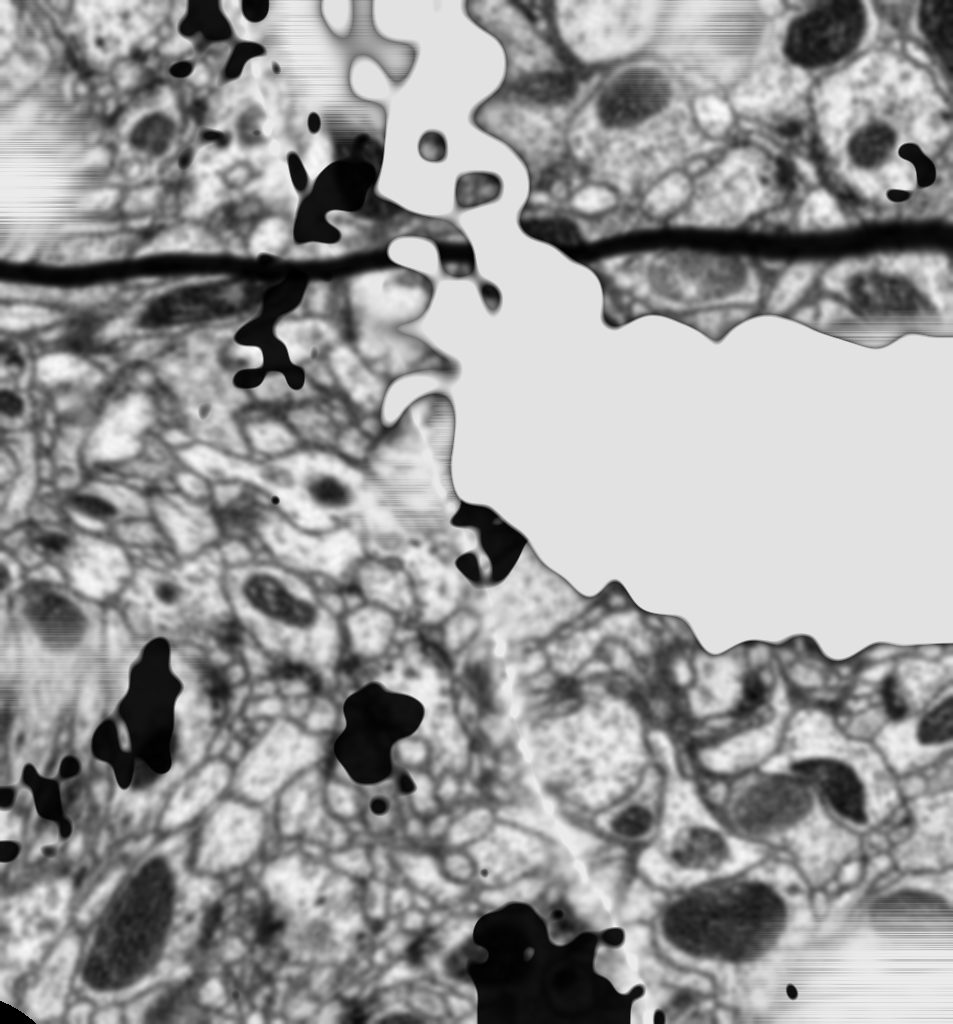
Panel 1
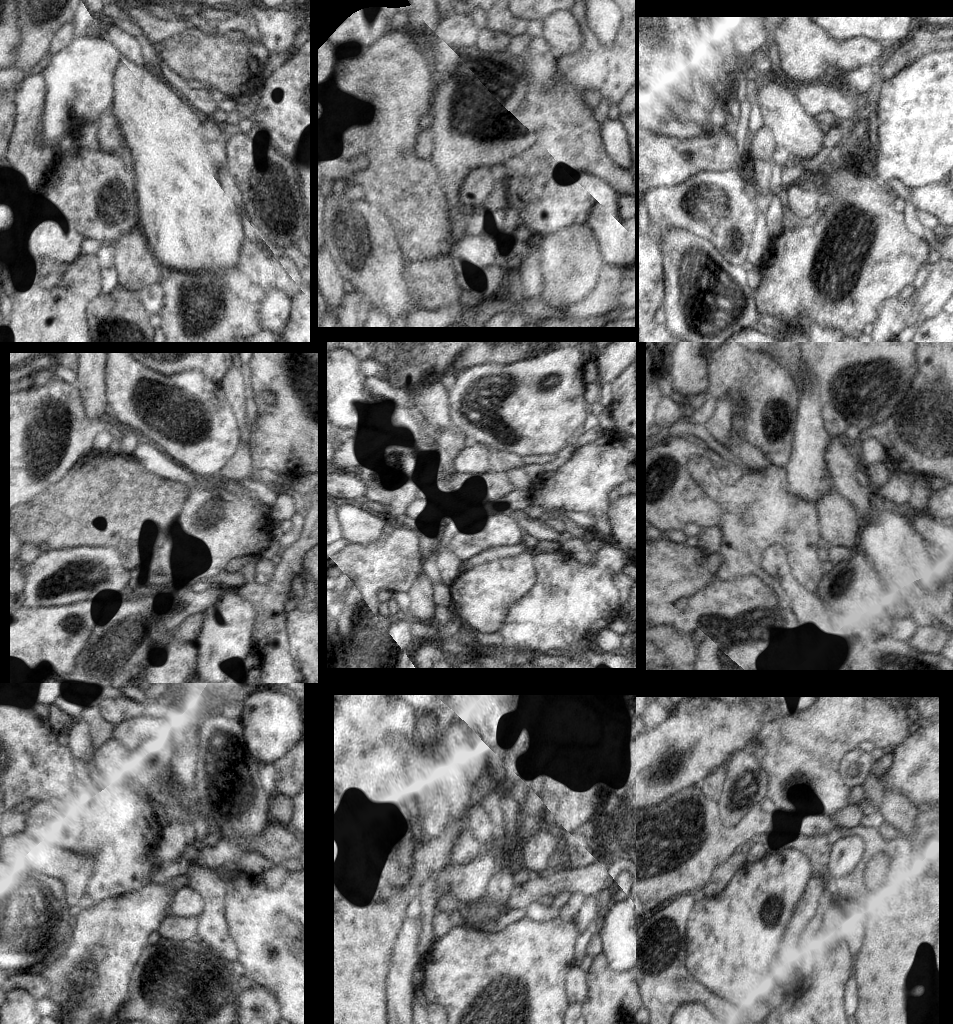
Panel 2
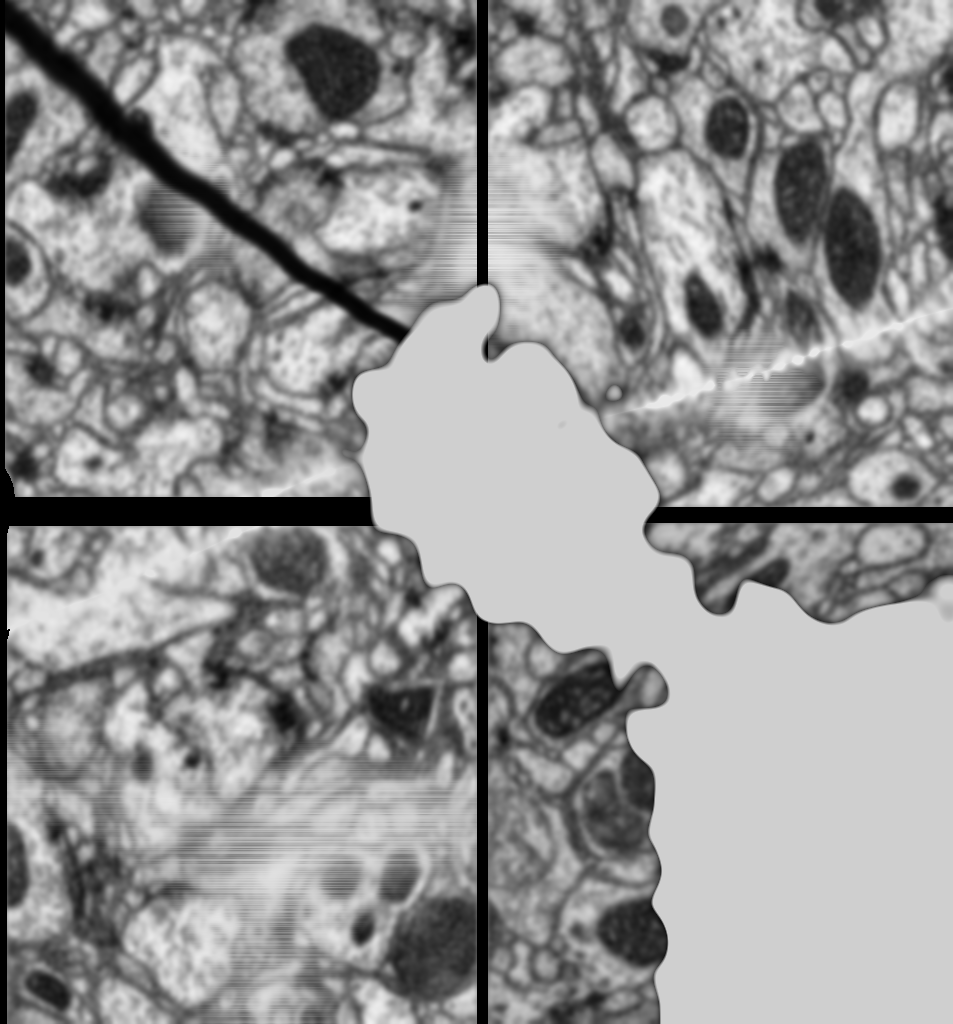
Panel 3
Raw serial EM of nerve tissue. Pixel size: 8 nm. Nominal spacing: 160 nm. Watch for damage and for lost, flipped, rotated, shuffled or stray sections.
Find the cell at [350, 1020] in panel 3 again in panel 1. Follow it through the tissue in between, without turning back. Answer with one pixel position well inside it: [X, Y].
[138, 202]

